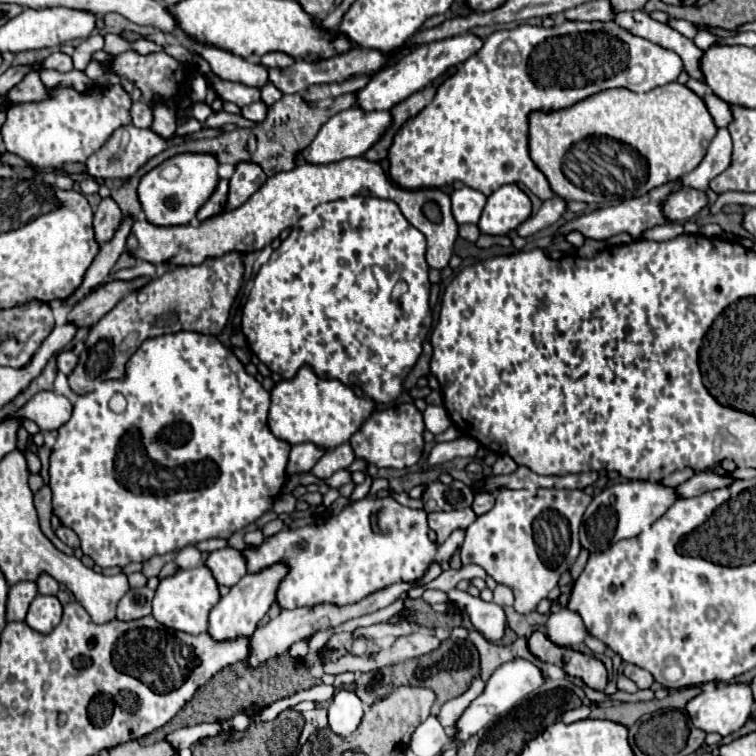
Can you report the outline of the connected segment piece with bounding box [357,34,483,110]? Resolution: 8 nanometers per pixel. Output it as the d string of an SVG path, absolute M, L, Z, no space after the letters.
M461 34L461 36L453 36L453 38L445 38L445 40L421 44L417 50L413 50L411 54L407 54L395 66L377 72L371 78L371 82L363 90L357 92L357 96L359 96L357 104L363 110L391 110L395 104L403 102L405 98L409 98L411 94L415 94L417 90L423 90L433 80L437 80L439 76L443 76L449 68L455 68L455 66L463 64L481 46L483 46L483 40L477 38L475 34Z

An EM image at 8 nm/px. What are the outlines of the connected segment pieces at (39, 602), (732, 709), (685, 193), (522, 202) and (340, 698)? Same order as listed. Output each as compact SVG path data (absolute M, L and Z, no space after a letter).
M35 596L29 606L27 626L39 634L49 634L61 622L61 604L55 596Z
M717 684L689 700L687 714L703 732L727 736L747 722L751 706L753 694L747 684Z
M673 190L663 200L663 216L669 222L687 222L703 206L707 206L705 192L699 192L699 190Z
M505 184L487 198L487 206L479 220L483 234L499 236L515 230L531 216L531 200L517 184Z
M341 688L335 692L329 706L329 726L335 734L353 734L359 728L363 714L363 702L359 700L359 696L353 690Z

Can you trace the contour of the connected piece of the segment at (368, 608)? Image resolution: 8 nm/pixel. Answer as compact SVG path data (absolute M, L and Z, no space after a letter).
M397 584L397 586L389 586L389 590L379 590L377 594L369 594L369 598L363 598L361 602L357 602L357 606L341 606L341 610L337 610L337 606L313 606L313 608L297 608L297 610L283 610L277 618L269 620L265 626L259 626L251 638L249 638L249 656L245 658L247 660L247 666L249 668L257 668L259 664L267 662L269 658L277 658L281 656L283 652L289 650L289 646L293 642L299 642L299 640L307 640L311 634L319 632L319 630L327 630L331 626L339 626L351 618L359 618L359 616L365 616L365 614L371 614L375 610L381 610L389 604L393 604L401 594L405 594L413 584Z

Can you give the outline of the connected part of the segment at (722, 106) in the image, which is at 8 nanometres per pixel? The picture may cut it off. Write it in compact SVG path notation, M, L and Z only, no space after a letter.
M705 94L703 102L705 102L705 106L707 106L707 110L709 110L717 128L723 128L723 126L729 124L729 118L733 118L733 116L729 114L729 104L725 100L721 100L715 94Z

